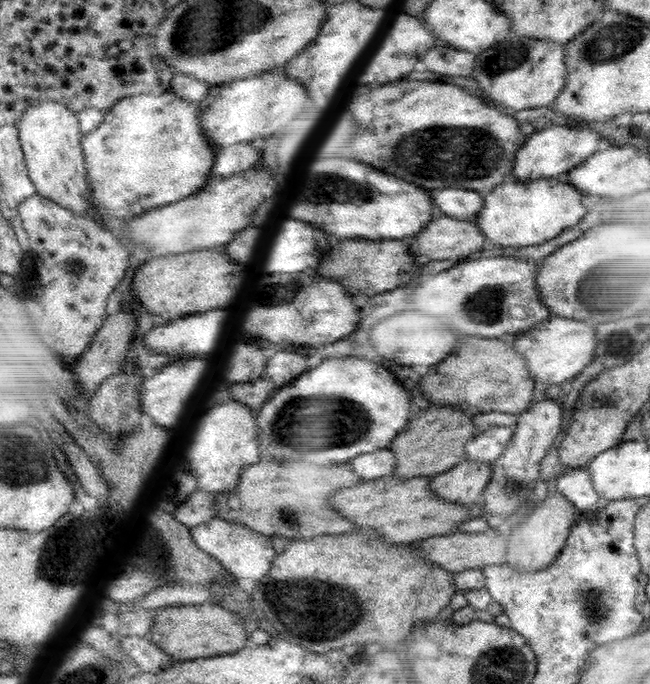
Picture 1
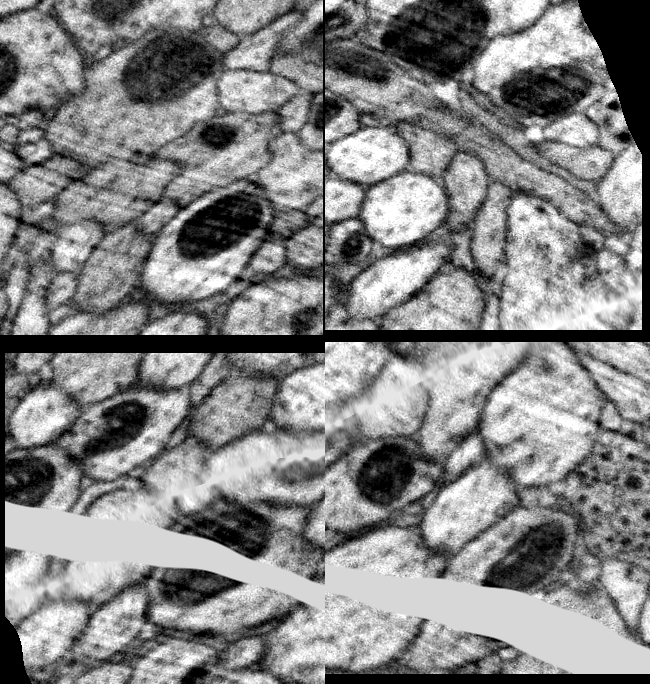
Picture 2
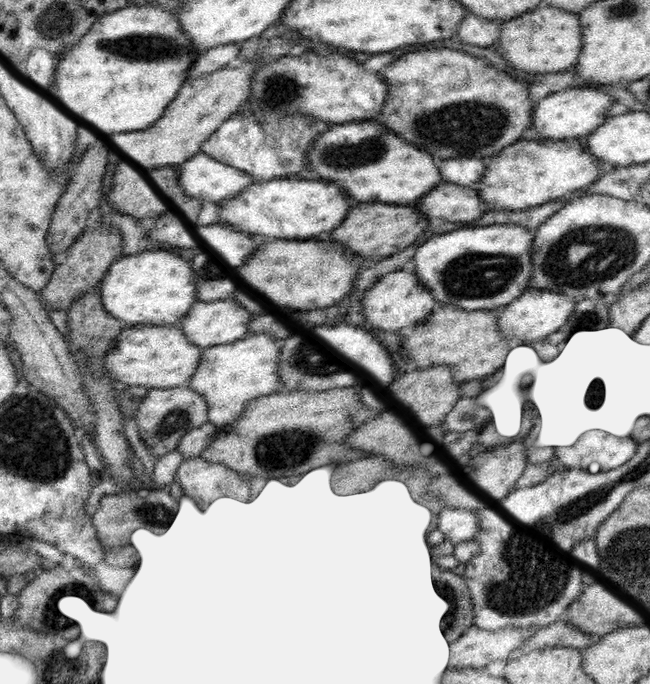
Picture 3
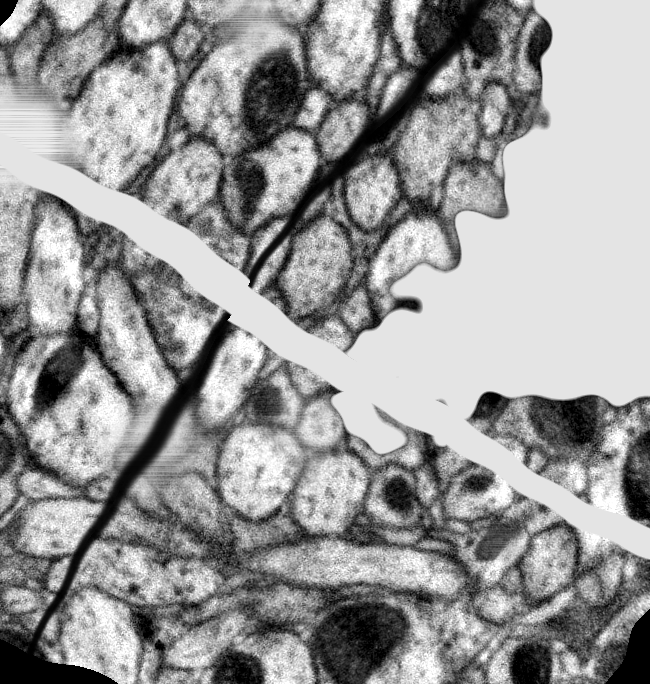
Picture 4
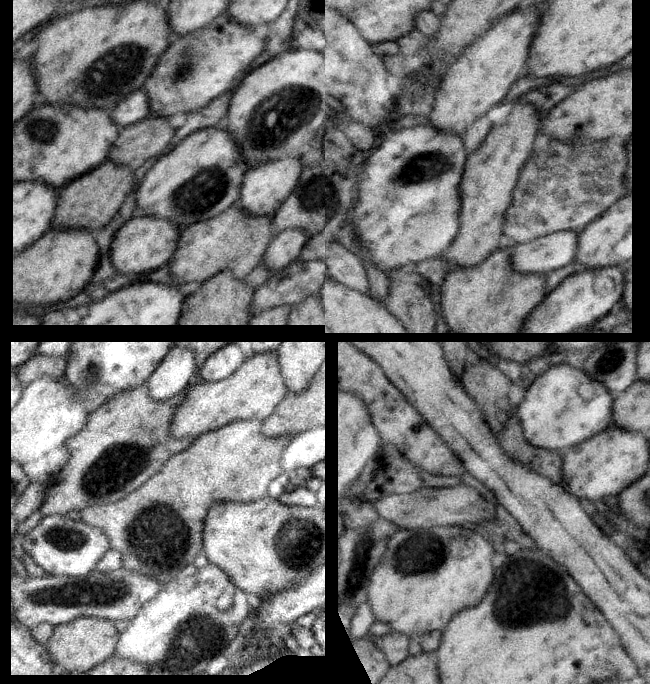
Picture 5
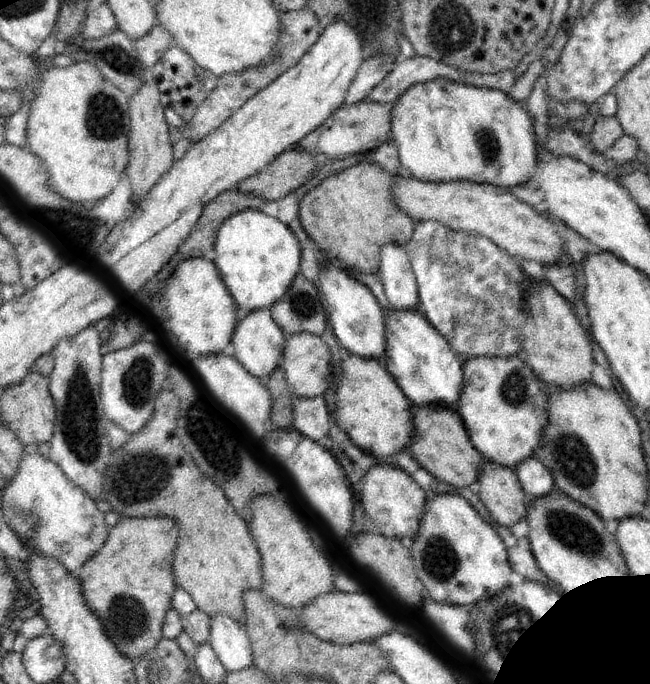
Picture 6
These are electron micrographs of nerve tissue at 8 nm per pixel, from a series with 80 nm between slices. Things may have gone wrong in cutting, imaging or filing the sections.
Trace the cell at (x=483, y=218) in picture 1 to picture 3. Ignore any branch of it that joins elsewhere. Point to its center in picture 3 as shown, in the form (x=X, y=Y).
(x=527, y=174)

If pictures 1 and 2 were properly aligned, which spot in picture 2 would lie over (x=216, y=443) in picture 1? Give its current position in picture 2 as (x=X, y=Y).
(x=306, y=166)

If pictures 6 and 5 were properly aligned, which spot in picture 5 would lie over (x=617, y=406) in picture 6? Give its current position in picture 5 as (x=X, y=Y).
(x=69, y=24)

